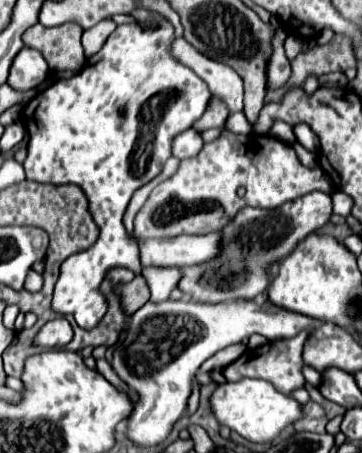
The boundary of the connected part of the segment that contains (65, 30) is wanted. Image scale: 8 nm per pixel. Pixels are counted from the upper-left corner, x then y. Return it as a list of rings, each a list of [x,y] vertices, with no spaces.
[[[36,23],[22,35],[22,41],[24,45],[38,49],[50,69],[76,71],[86,61],[80,45],[82,33],[84,29],[76,23],[64,23],[58,27],[44,27],[42,23]]]

